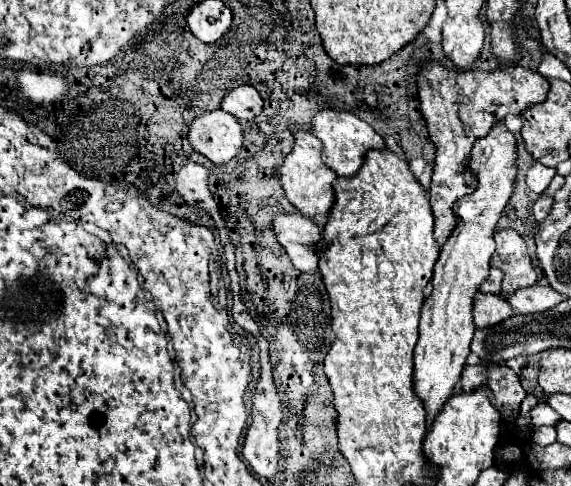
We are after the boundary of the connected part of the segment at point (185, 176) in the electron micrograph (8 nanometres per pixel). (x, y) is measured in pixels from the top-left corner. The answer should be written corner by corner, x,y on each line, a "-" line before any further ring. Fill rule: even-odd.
186,163
176,177
176,189
178,193
190,203
202,203
202,207
208,209
208,213
218,219
222,217
222,209
214,199
214,193
210,191
208,185
208,169
198,165
198,163

